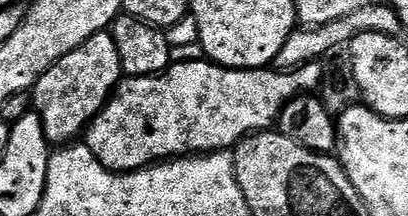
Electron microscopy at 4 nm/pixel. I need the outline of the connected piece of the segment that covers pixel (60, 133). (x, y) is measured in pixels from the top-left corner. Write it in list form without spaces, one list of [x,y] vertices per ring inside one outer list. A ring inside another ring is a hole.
[[[109,32],[94,34],[88,42],[81,44],[73,52],[69,52],[57,64],[48,68],[39,79],[35,81],[33,87],[33,110],[39,115],[41,134],[44,139],[55,144],[71,144],[75,138],[86,131],[88,124],[103,110],[108,98],[115,93],[115,87],[121,81],[123,69],[117,56],[117,44]]]

